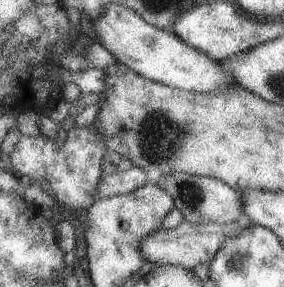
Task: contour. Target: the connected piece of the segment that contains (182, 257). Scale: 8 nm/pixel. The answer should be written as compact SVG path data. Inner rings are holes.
M246 213L240 220L228 224L217 222L198 224L185 220L176 228L167 230L162 227L150 236L146 236L146 240L142 240L141 250L144 252L144 256L157 266L176 265L194 270L200 264L210 265L210 262L216 258L216 254L220 252L220 248L228 242L228 238L240 236L244 230L248 230L248 226L255 226L255 224Z

